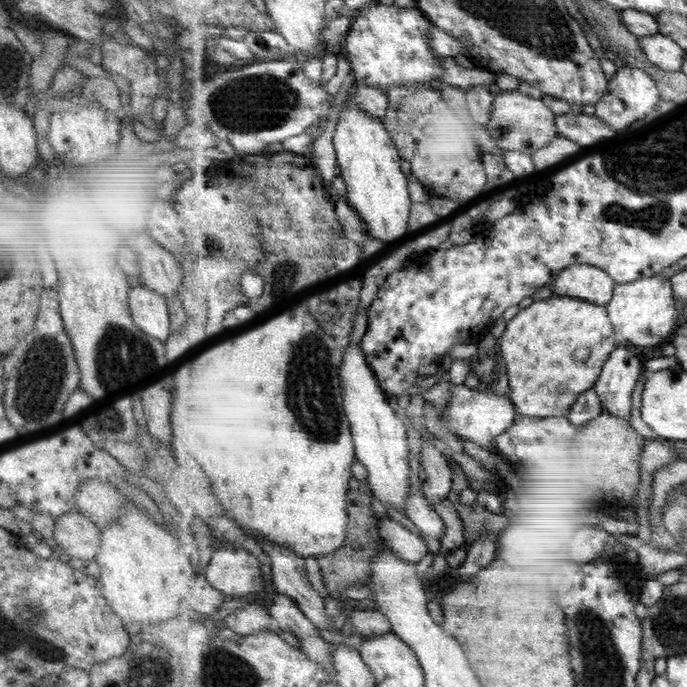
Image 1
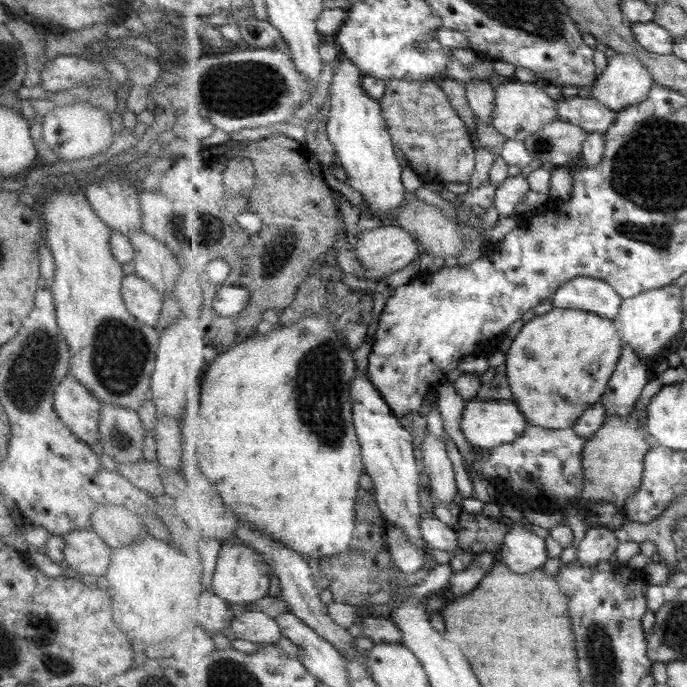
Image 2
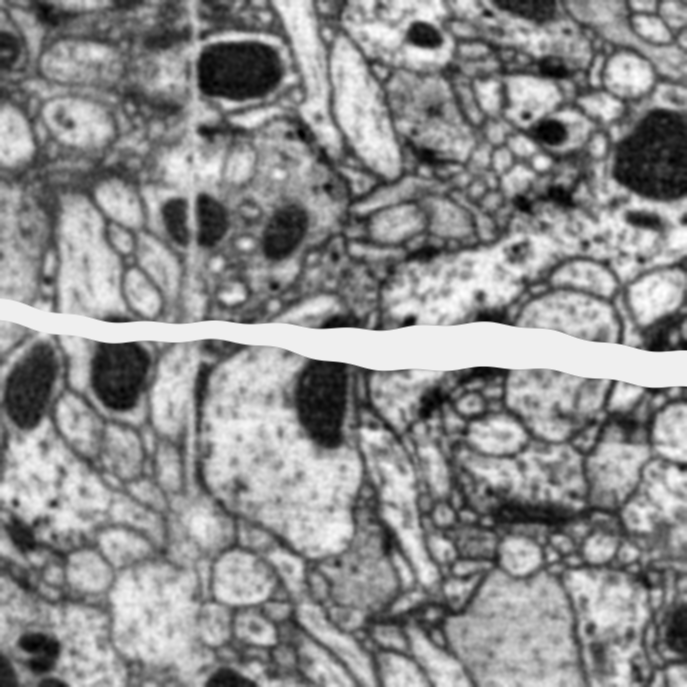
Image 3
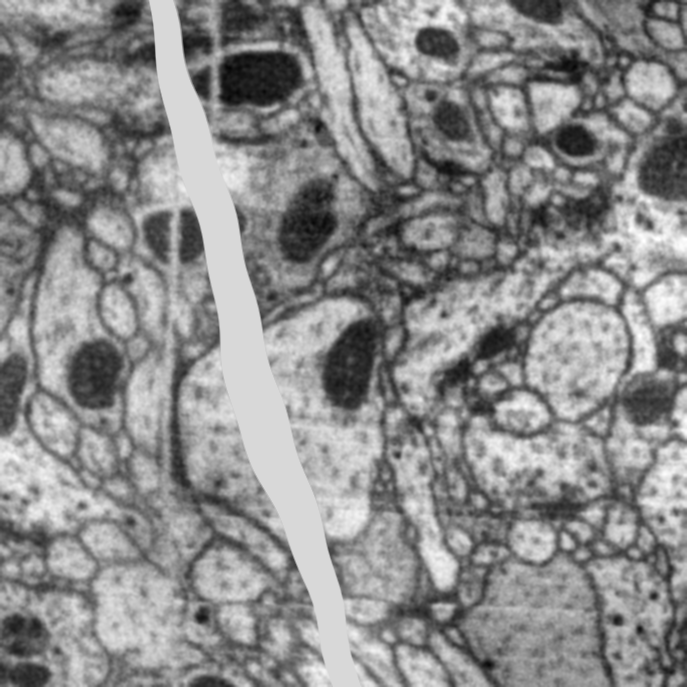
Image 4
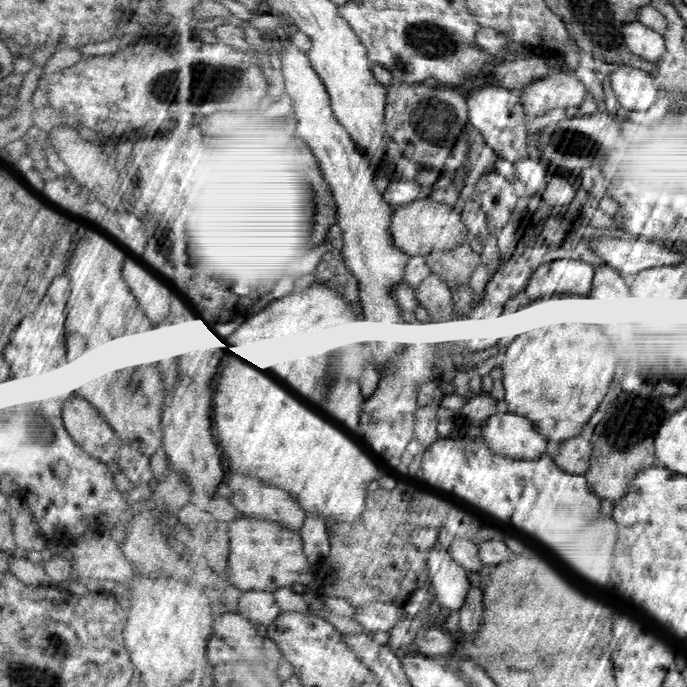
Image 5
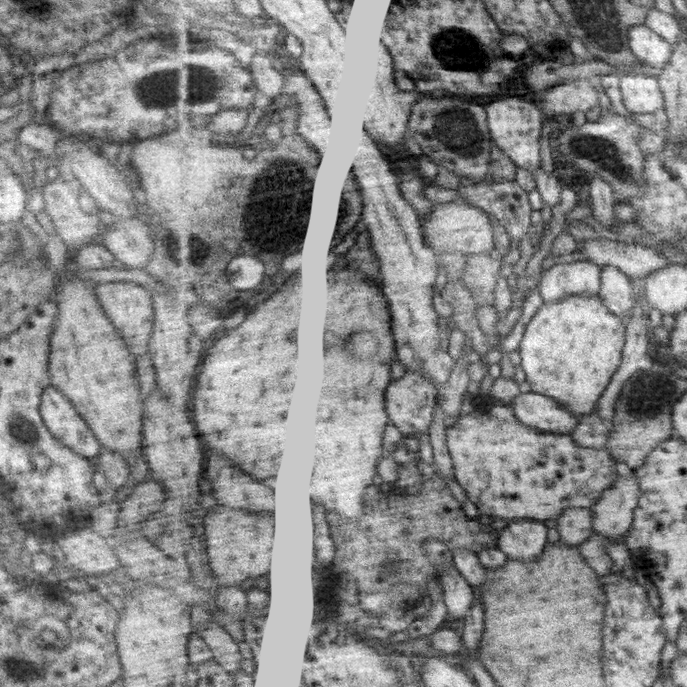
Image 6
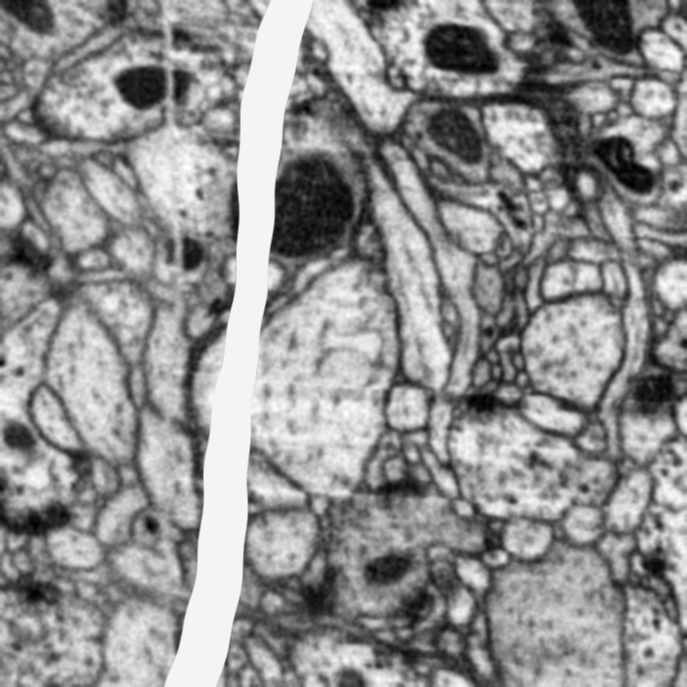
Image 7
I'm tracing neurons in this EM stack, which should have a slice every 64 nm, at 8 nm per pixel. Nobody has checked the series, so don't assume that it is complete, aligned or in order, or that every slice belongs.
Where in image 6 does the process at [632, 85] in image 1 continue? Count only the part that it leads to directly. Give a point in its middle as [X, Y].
[640, 93]

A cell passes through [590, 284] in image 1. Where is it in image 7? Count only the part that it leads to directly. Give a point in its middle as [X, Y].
[562, 279]

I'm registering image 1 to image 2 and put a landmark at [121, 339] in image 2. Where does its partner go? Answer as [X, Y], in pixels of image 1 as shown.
[129, 355]

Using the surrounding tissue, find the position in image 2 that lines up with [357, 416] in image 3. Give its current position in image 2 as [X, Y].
[358, 401]

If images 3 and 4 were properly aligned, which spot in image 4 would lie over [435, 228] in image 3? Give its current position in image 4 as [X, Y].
[455, 245]

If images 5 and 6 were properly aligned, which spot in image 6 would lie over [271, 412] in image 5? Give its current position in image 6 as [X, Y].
[247, 409]

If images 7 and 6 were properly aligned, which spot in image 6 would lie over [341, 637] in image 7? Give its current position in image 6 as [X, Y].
[345, 638]

